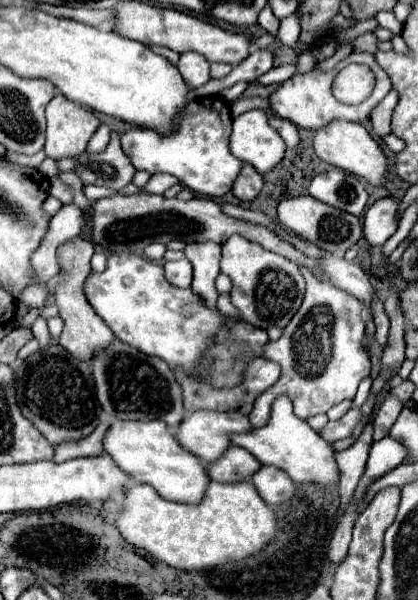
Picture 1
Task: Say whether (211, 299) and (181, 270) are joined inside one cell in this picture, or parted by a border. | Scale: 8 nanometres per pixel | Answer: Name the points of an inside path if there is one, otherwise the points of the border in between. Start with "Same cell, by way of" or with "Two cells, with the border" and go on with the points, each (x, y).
Two cells, with the border (185, 258), (187, 258), (191, 262), (193, 268), (193, 280), (190, 288)

